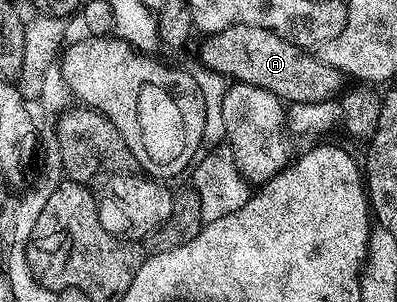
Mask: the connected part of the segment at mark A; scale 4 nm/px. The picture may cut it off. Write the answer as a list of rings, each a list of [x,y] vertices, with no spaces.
[[[228,26],[223,32],[209,33],[203,40],[206,41],[202,44],[202,64],[207,69],[240,84],[260,86],[260,90],[268,90],[283,102],[324,102],[343,91],[344,77],[340,70],[321,64],[317,55],[298,48],[272,30],[264,30],[264,26]]]

